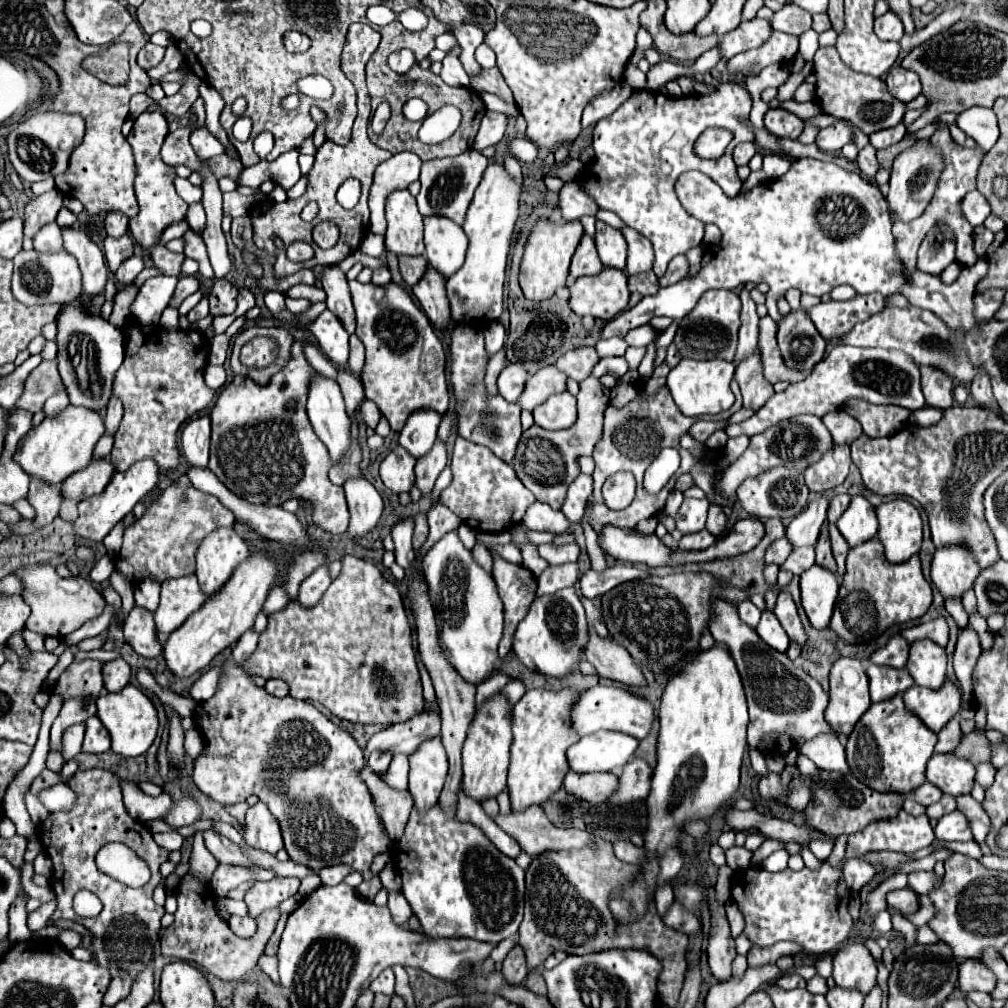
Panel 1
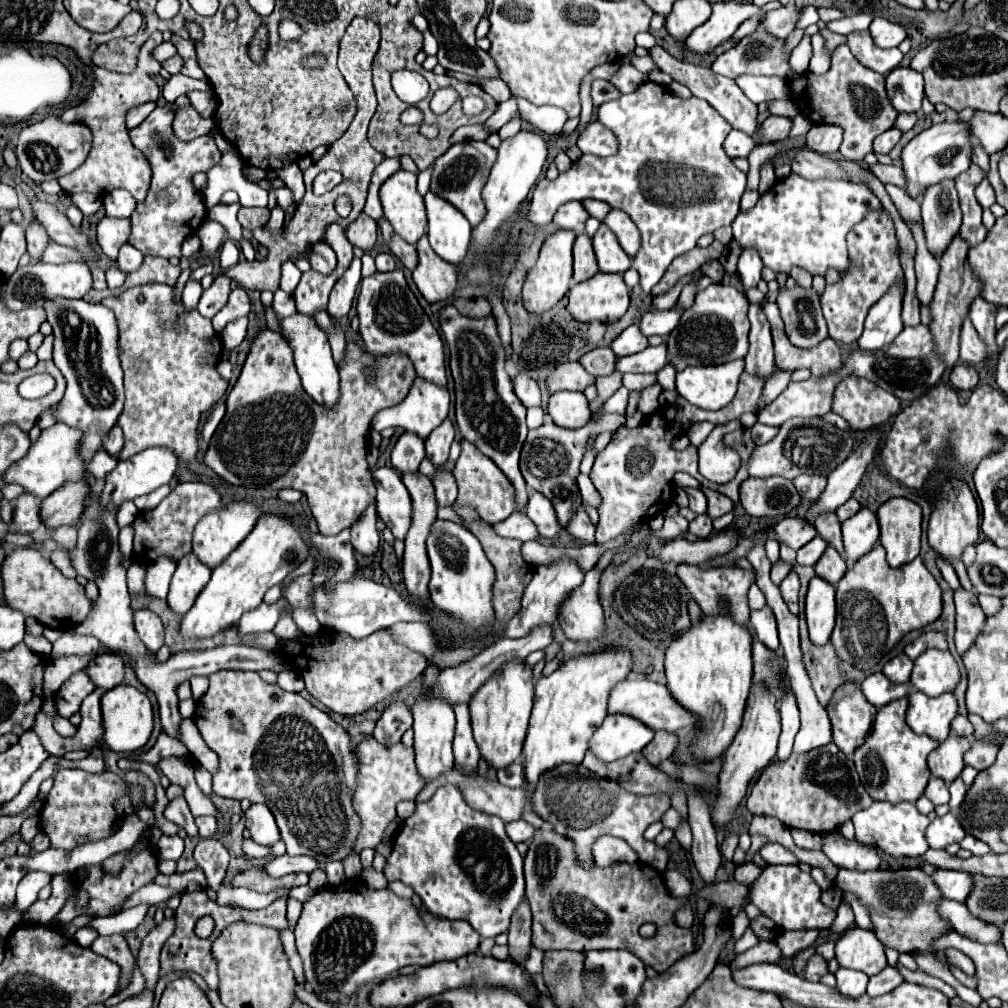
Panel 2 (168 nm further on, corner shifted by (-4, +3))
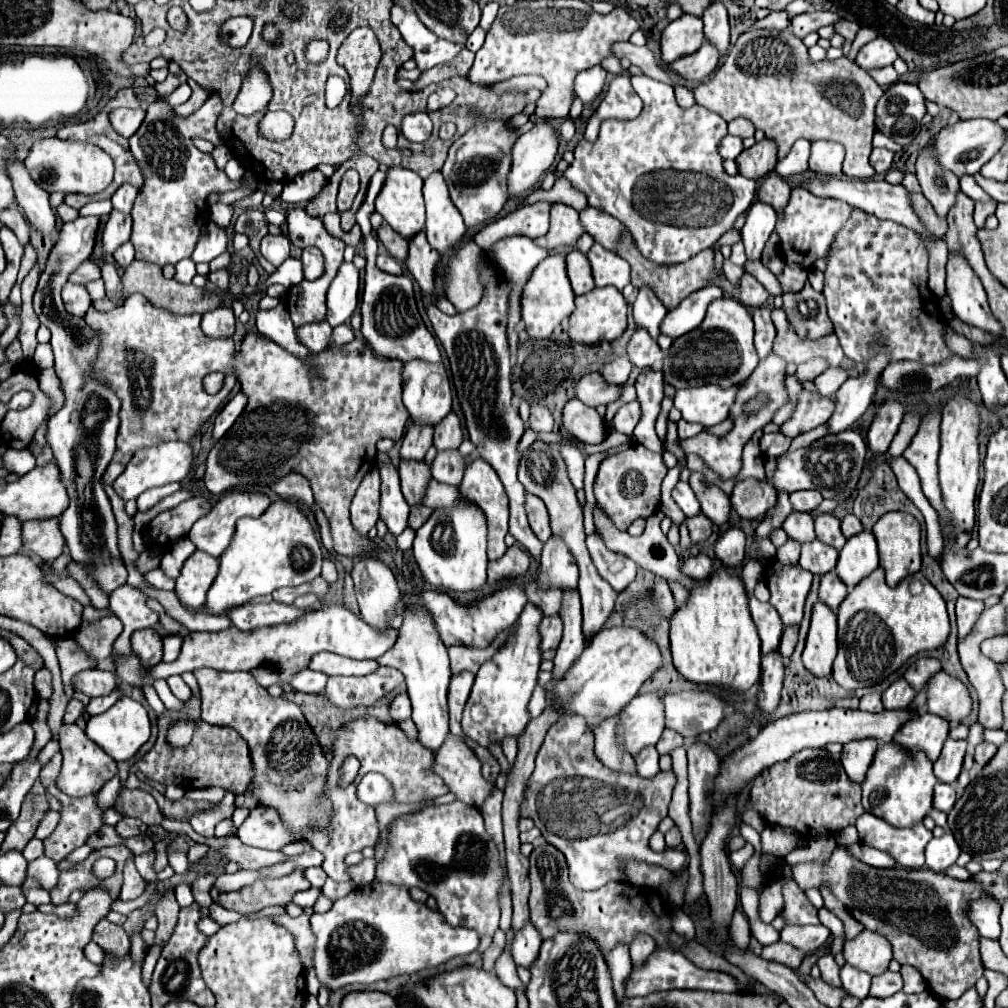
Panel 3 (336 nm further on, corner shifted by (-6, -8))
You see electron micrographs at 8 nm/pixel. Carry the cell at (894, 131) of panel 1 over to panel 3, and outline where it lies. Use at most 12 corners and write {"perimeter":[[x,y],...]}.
{"perimeter":[[874,149],[870,163],[876,173],[886,173],[892,167],[894,153]]}

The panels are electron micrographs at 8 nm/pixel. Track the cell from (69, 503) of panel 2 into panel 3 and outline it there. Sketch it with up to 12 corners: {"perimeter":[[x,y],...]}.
{"perimeter":[[60,519],[22,525],[24,549],[52,563],[64,553]]}

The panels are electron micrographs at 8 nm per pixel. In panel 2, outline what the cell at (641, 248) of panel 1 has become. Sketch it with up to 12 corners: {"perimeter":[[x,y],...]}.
{"perimeter":[[612,208],[602,222],[624,252],[638,252],[640,232],[622,210]]}

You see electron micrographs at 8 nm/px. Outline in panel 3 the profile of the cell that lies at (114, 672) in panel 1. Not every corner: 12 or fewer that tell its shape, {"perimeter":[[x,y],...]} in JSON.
{"perimeter":[[112,671],[78,673],[74,689],[88,697],[110,695],[118,683]]}

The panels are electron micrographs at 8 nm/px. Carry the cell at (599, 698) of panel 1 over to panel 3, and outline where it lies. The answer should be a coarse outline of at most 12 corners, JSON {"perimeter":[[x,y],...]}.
{"perimeter":[[708,691],[664,695],[666,729],[694,739],[718,727],[724,701]]}

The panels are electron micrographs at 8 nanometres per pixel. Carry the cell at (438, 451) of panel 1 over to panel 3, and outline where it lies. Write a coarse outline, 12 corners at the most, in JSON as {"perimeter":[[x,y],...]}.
{"perimeter":[[450,413],[434,429],[434,447],[454,451],[462,443],[460,419]]}

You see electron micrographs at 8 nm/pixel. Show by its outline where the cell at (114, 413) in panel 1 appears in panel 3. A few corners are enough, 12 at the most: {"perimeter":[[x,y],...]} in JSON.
{"perimeter":[[112,461],[102,477],[104,483],[112,483],[122,471],[124,463]]}

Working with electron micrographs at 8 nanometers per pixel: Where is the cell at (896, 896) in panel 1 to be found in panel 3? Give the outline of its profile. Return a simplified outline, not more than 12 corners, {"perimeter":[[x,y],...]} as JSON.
{"perimeter":[[836,847],[792,865],[828,883],[856,921],[892,943],[938,999],[983,976],[964,913],[978,883],[930,869],[874,869]]}

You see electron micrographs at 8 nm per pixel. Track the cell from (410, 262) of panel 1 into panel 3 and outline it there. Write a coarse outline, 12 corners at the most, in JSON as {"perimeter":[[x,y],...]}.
{"perimeter":[[388,223],[378,229],[378,239],[388,253],[404,263],[408,241]]}

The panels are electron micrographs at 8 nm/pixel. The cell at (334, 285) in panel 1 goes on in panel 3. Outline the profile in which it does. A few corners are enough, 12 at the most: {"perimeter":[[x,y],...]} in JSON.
{"perimeter":[[316,247],[302,253],[304,277],[324,275],[324,257]]}

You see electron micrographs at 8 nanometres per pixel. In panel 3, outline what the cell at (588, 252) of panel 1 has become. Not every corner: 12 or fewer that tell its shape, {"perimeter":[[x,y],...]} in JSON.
{"perimeter":[[582,251],[566,255],[568,277],[576,295],[596,287]]}

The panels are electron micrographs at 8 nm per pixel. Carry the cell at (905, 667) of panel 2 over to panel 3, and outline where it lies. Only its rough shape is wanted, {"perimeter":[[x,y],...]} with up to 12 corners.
{"perimeter":[[900,677],[882,693],[886,709],[904,709],[916,691]]}

